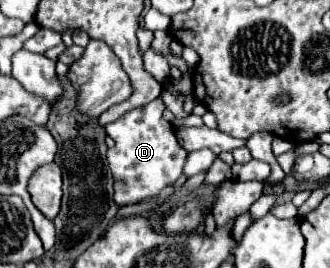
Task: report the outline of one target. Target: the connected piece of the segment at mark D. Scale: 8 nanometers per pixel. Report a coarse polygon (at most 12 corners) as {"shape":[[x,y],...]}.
{"shape":[[164,102],[106,126],[116,204],[182,176],[186,150]]}

